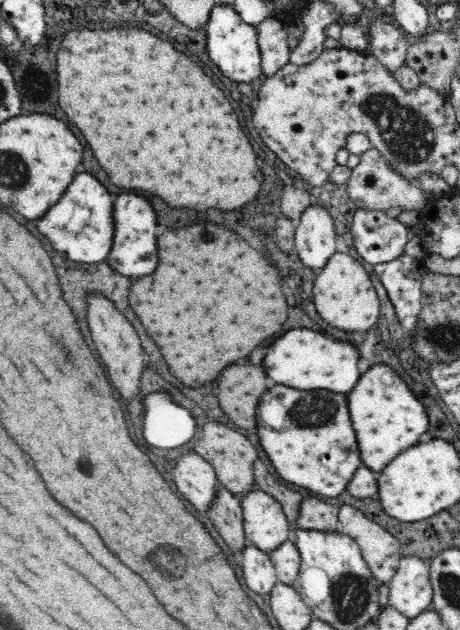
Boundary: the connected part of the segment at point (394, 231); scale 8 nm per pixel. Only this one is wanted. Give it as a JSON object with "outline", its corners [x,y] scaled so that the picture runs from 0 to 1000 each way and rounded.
{"outline":[[[778,330],[772,335],[761,367],[776,410],[796,422],[800,419],[809,422],[837,419],[837,416],[854,416],[854,413],[872,410],[891,379],[887,360],[876,359],[863,349],[846,348],[837,341],[837,335],[796,335]]]}

